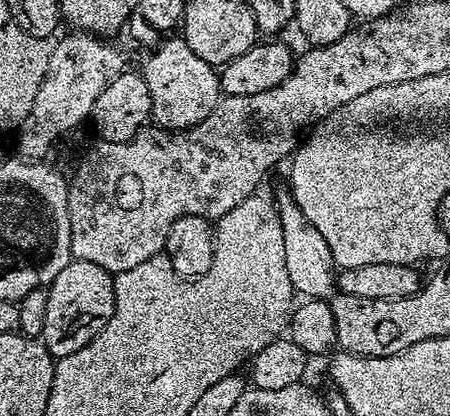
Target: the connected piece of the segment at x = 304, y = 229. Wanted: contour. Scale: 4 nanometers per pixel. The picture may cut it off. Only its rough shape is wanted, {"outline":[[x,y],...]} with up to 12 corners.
{"outline":[[293,192],[276,195],[295,293],[330,300],[334,255]]}

